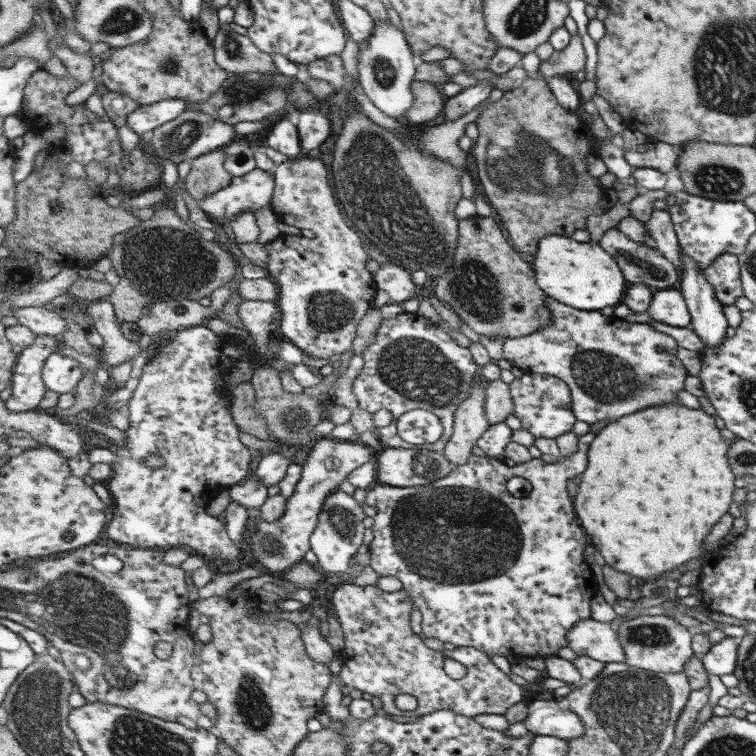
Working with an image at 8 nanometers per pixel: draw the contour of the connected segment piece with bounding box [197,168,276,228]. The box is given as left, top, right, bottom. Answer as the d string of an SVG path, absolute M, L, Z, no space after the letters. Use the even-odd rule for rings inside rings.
M256 168L242 177L234 177L229 186L197 200L201 210L214 223L227 228L242 212L254 212L272 204L276 176Z

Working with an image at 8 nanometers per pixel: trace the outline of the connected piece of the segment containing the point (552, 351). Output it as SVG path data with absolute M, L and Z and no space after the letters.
M547 298L552 321L541 330L504 341L504 359L524 373L550 374L562 378L572 390L572 406L579 421L589 425L619 420L638 410L653 405L679 403L675 392L683 388L685 370L675 357L675 341L670 335L647 326L647 323L627 322L617 316L605 316L599 310L575 310Z

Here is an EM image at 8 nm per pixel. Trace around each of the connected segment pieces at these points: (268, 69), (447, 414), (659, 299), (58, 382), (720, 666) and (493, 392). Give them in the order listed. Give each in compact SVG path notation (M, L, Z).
M229 24L220 26L213 44L216 61L229 74L246 75L251 72L275 75L279 68L273 62L273 56L261 50L249 35L237 34Z
M403 313L395 318L382 319L377 329L376 341L366 347L363 356L364 367L353 385L353 392L357 395L360 407L371 414L379 410L387 410L392 414L392 421L388 426L377 427L380 443L395 449L414 447L399 436L398 418L410 410L425 409L439 416L444 434L437 443L427 444L424 447L429 451L443 451L454 434L455 413L458 406L469 398L470 388L481 378L481 366L474 359L470 347L459 346L447 332L443 332L429 318L416 313Z
M677 288L656 291L651 297L646 312L654 322L677 328L689 326L690 313L681 291Z
M55 353L43 367L43 378L50 390L67 394L76 390L79 381L84 377L84 369L79 360Z
M726 636L713 644L707 652L700 656L704 671L713 676L731 674L736 665L736 646L737 639Z
M497 379L489 382L486 388L486 415L490 425L506 422L506 418L514 414L514 400L510 384Z

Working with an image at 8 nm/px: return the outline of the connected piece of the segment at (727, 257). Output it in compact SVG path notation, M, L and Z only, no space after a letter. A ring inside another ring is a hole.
M719 253L702 273L721 305L733 305L735 298L742 296L740 268L734 254Z

